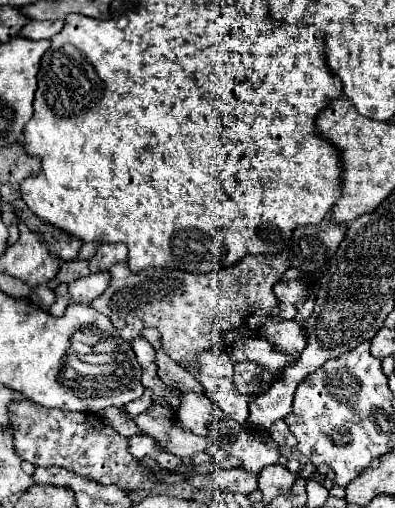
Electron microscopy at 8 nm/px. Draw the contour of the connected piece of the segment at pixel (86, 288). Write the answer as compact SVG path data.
M108 271L90 273L90 275L86 275L86 277L68 285L70 303L90 305L96 297L100 297L106 291L108 285L110 285L110 273Z

